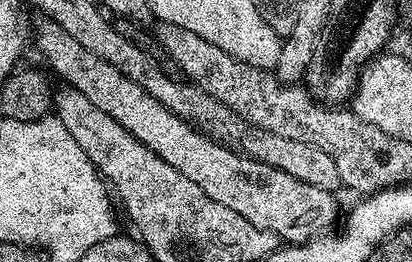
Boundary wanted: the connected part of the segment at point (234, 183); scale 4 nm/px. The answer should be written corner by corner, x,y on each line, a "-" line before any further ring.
52,20
43,23
39,30
37,27
36,38
38,34
38,50
46,57
45,65
55,75
58,73
69,89
84,92
100,112
108,112
108,116
136,136
140,144
172,164
172,168
184,172
192,184
197,184
204,191
204,196
212,196
216,204
224,204
224,208
240,212
248,224
256,224
256,228
272,232
286,244
309,242
311,238
329,231
334,221
339,221
338,202
331,191
304,184
304,180
296,180
296,176
288,176
288,172
280,172
268,164
257,162
255,158
247,158
237,149
203,134
179,114
164,108
164,104
140,88
140,84
112,68
108,60
100,60
96,52
88,52
88,48
84,48
80,40
68,36
60,24

